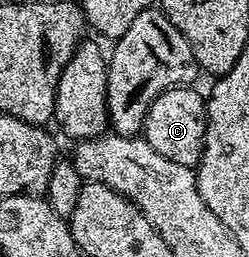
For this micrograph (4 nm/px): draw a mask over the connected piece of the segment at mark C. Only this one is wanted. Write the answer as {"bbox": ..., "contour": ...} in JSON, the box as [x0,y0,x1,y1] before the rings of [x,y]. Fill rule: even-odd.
{"bbox":[142,85,208,169],"contour":[[[185,85],[163,91],[150,104],[150,113],[146,113],[142,132],[142,137],[148,142],[150,149],[154,149],[154,153],[162,153],[162,157],[193,169],[200,166],[208,128],[208,105],[205,96],[200,96],[196,89],[195,86]]]}

